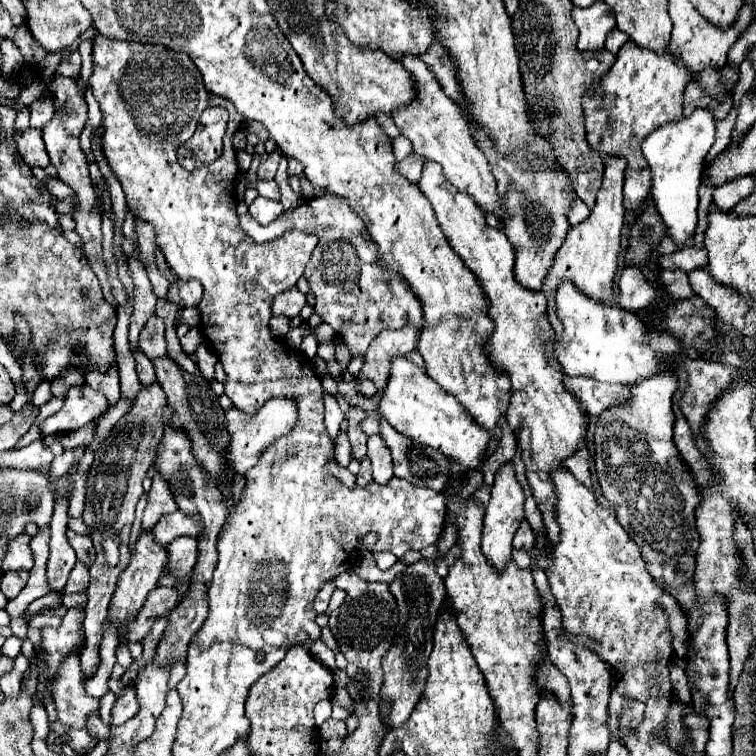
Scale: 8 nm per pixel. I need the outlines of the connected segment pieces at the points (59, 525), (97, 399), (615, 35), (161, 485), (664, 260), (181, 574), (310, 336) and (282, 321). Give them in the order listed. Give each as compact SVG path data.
M66 493L56 495L54 503L54 515L50 521L50 555L48 555L48 569L46 569L46 581L50 591L62 593L64 585L68 581L68 575L76 563L76 553L70 547L66 539L68 529L68 499Z
M88 385L72 387L72 391L68 391L64 399L64 407L56 415L44 419L38 429L42 437L57 435L62 431L76 431L96 419L96 415L100 415L104 407L104 395L100 395L98 391L92 391Z
M612 29L610 33L608 33L608 39L606 39L606 49L608 51L612 51L612 53L618 53L618 49L624 45L624 43L628 43L630 41L630 35L628 33L624 33L624 31L618 31L618 29Z
M156 473L152 477L152 489L148 493L148 505L146 505L144 519L142 519L142 531L152 531L152 527L158 523L162 515L168 515L176 509L178 507L176 507L176 501L172 499L172 493L168 491L168 485Z
M682 247L680 251L674 251L672 255L662 255L660 257L660 267L662 269L684 269L692 271L696 267L706 267L708 255L706 249L696 249L696 247Z
M176 537L170 545L166 545L166 551L168 551L166 573L174 575L176 579L184 579L196 563L198 541L194 537Z
M312 329L304 335L304 341L302 341L302 351L310 357L310 359L314 359L316 357L316 349L318 349L318 341L314 339L314 333L312 333Z
M284 315L272 317L272 321L270 321L270 330L274 337L284 337L284 335L290 331L290 317L284 317Z

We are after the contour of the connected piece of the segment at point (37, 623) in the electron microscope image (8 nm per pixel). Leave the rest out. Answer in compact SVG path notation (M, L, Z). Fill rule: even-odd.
M38 615L36 619L32 619L32 623L28 623L30 627L58 627L62 623L62 617L60 615Z

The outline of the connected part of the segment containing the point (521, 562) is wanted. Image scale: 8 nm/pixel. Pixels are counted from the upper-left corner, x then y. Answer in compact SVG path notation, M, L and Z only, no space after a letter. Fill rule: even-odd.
M513 549L512 551L512 559L515 561L517 566L522 569L530 569L532 568L531 559L529 553L524 549Z

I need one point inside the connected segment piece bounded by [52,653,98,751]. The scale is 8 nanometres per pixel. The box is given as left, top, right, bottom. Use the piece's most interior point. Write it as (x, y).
(73, 705)

